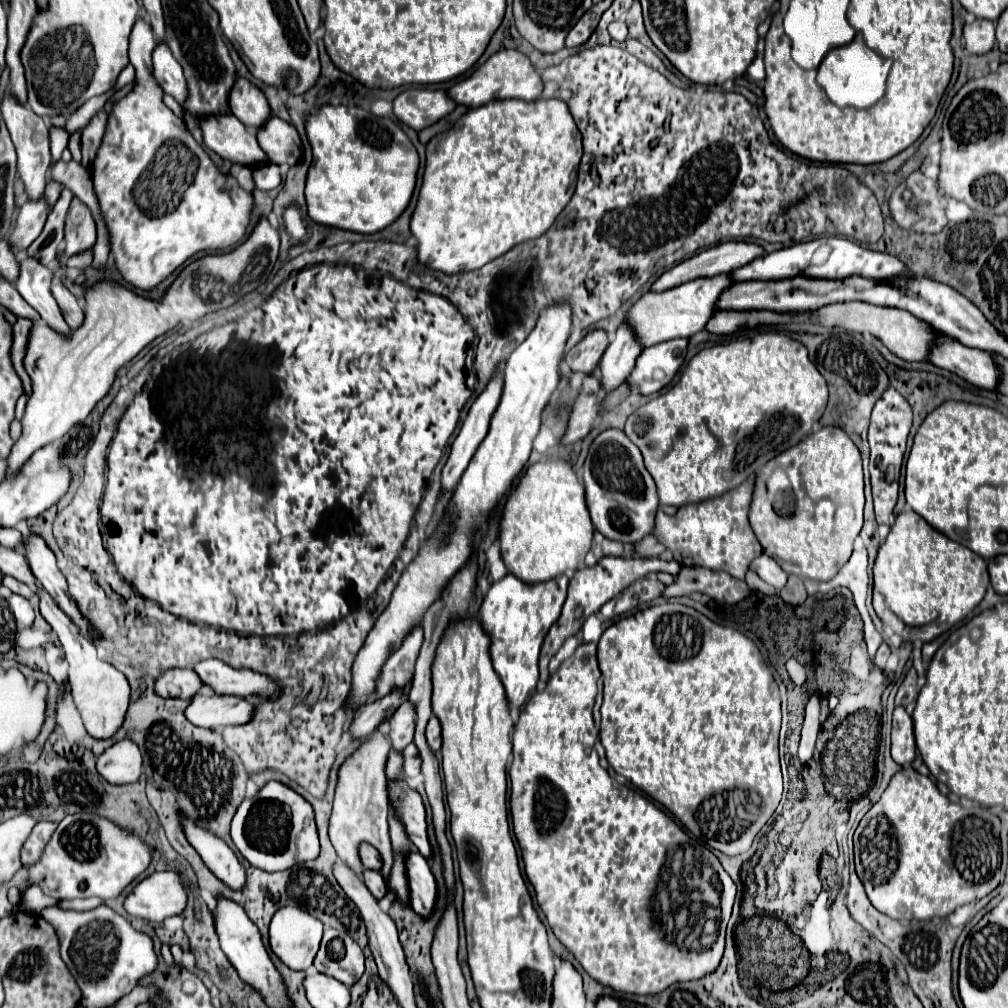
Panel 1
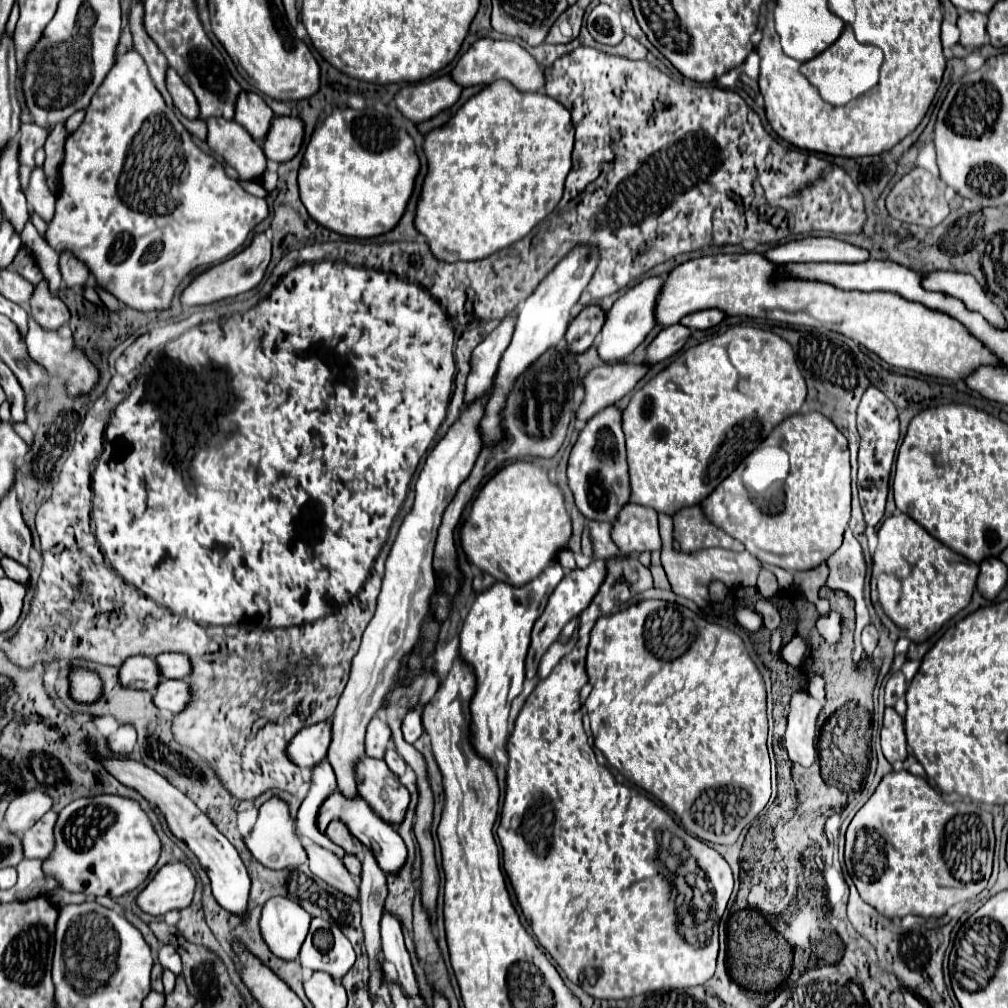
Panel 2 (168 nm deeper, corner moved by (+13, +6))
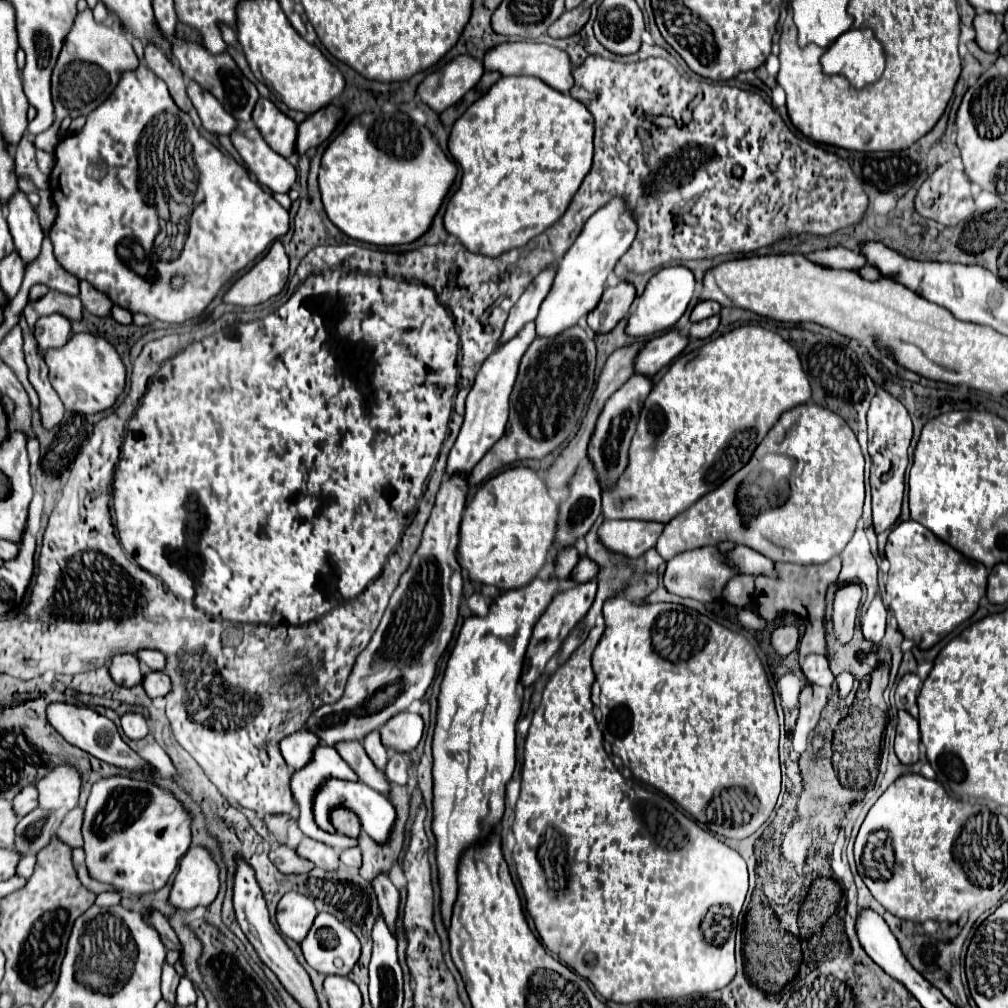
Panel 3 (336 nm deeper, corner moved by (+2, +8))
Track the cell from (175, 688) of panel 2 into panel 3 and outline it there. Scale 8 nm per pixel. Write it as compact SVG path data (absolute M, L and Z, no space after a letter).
M148 672L142 678L142 686L150 698L166 696L166 692L170 690L170 680L164 672Z

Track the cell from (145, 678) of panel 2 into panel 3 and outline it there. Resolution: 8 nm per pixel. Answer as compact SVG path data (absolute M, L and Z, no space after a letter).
M116 654L110 660L108 672L112 676L112 680L120 686L134 686L140 684L144 672L140 670L138 658L134 654Z

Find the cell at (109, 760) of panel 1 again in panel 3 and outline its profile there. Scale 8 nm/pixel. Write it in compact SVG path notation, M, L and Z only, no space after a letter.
M126 712L122 714L122 730L128 738L132 740L140 740L148 734L148 726L146 726L146 718L140 712Z

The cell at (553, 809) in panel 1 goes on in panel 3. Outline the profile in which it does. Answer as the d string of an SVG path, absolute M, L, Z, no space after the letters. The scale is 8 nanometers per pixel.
M596 624L590 630L586 642L580 644L574 650L574 654L550 676L550 680L542 692L540 708L534 712L530 732L526 736L522 790L520 790L520 798L516 804L516 818L514 818L514 826L512 826L512 832L516 838L512 858L516 864L518 880L520 880L522 890L524 890L526 908L534 920L534 926L536 926L536 932L538 932L542 944L552 954L556 954L566 966L576 970L582 978L590 980L594 984L594 988L606 1000L630 1004L630 1002L650 1002L650 1000L658 1000L658 998L682 998L682 996L688 996L694 992L698 992L698 994L714 992L714 990L720 990L726 984L730 984L732 978L736 976L734 948L706 944L700 924L712 906L728 904L730 900L738 902L738 900L746 898L746 892L748 892L746 862L736 850L732 850L730 846L720 842L712 832L698 826L692 818L686 818L686 814L680 808L676 808L670 798L666 798L664 794L648 792L646 788L634 784L632 780L626 780L620 770L614 766L611 756L604 749L603 733L596 724L596 718L592 714L592 702L590 702L590 688L594 684L594 672L592 672L590 658L592 658L596 644L602 638L602 632L604 632L604 626Z

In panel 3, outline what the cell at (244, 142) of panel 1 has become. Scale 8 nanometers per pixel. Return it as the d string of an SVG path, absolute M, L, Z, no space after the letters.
M252 126L250 130L244 128L244 132L236 128L230 138L240 156L244 158L244 162L248 164L248 168L256 174L260 184L266 184L274 192L290 192L292 184L298 178L294 164L288 162L284 156L276 154L266 144L256 126Z

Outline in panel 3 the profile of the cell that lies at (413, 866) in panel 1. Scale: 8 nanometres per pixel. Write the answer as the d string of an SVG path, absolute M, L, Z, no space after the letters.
M328 778L320 784L320 788L316 790L314 794L314 800L312 800L312 812L318 810L322 814L322 824L330 824L328 816L326 816L326 808L330 808L330 804L342 804L344 808L350 808L362 822L362 830L374 838L376 842L386 842L388 836L390 836L390 830L392 830L392 824L394 824L394 818L396 818L396 812L392 808L392 804L386 800L386 796L382 796L380 792L376 790L370 790L366 784L360 784L360 782L346 782L346 780L336 780L336 778Z

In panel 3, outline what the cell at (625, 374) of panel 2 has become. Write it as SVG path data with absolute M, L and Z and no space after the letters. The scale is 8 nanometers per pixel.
M672 328L660 336L654 336L646 342L642 352L636 356L636 374L654 376L660 368L670 364L686 346L690 338L682 336L678 328Z

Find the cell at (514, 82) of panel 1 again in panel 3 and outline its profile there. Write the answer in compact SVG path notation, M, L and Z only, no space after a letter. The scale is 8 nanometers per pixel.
M506 42L506 44L500 44L484 56L484 68L486 70L498 70L502 76L522 76L522 74L536 76L536 78L544 80L546 84L550 84L552 88L556 88L558 92L564 92L564 94L568 94L570 88L574 86L570 56L566 52L562 52L560 48L554 48L550 44L540 44L540 42Z

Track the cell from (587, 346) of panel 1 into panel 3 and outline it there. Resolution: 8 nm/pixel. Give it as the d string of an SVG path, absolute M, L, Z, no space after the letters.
M620 282L614 288L606 288L598 306L588 314L588 326L596 334L610 332L628 312L636 298L636 288L630 282Z

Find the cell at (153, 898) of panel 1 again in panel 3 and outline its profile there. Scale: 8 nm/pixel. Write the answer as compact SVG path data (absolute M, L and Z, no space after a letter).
M194 846L182 858L180 870L174 878L170 904L174 908L192 910L196 906L210 906L220 890L220 868L204 846Z

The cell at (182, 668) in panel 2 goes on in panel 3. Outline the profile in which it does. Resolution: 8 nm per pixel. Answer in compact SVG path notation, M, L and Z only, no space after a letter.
M138 650L136 658L140 660L140 666L148 670L162 670L164 668L164 656L158 650Z

